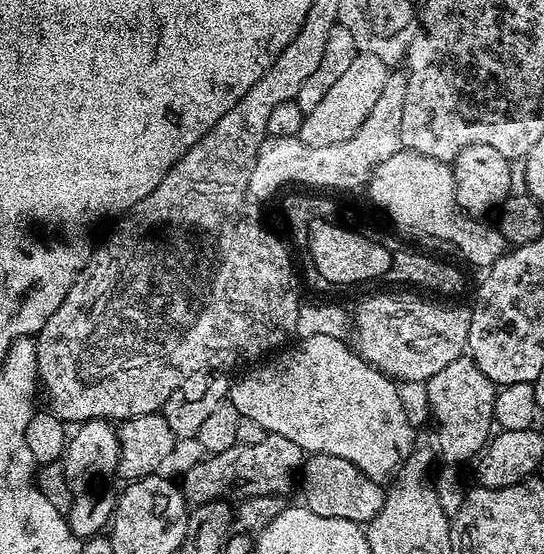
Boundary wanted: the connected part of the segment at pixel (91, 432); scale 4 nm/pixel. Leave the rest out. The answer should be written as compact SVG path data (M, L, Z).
M85 420L79 425L76 433L69 435L62 457L65 478L72 492L72 508L66 515L70 530L81 538L101 535L109 527L114 511L113 497L100 492L100 487L107 482L111 476L115 477L120 471L120 437L117 429L106 420Z

